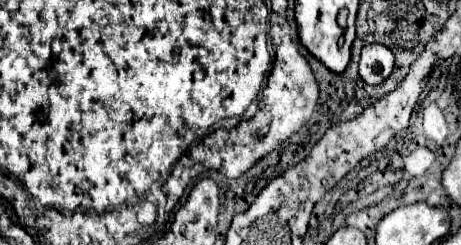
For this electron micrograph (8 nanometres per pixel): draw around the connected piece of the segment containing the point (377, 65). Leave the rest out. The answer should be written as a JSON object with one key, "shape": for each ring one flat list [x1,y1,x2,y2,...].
{"shape":[[378,43,364,45,358,65,358,73,364,83,380,85,392,73,392,69,394,69,394,55,388,47]]}

